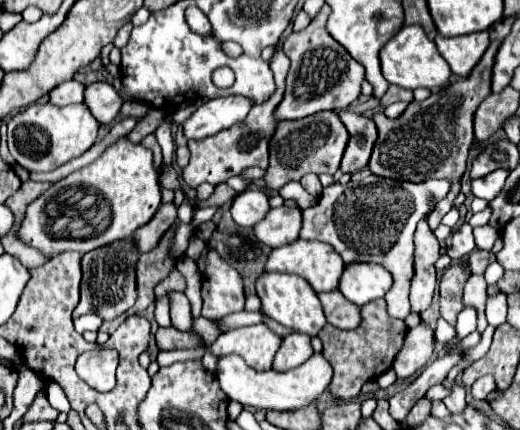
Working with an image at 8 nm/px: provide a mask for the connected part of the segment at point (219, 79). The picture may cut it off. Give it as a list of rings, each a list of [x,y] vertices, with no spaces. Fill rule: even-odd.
[[[221,67],[214,71],[212,80],[220,88],[231,87],[234,83],[233,73],[230,73],[229,67]]]

